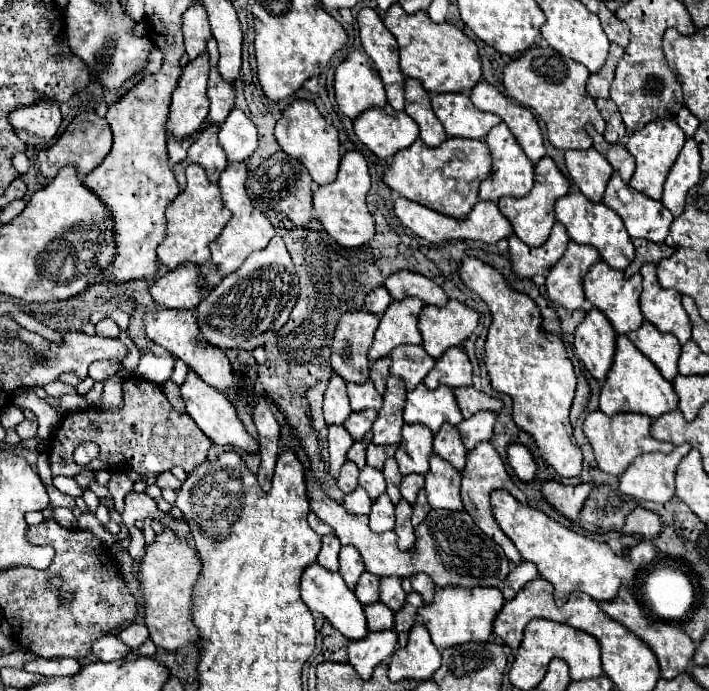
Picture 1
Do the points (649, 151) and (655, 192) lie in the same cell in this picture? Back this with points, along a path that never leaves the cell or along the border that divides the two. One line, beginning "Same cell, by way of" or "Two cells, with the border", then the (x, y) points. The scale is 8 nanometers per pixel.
Same cell, by way of (650, 170)

